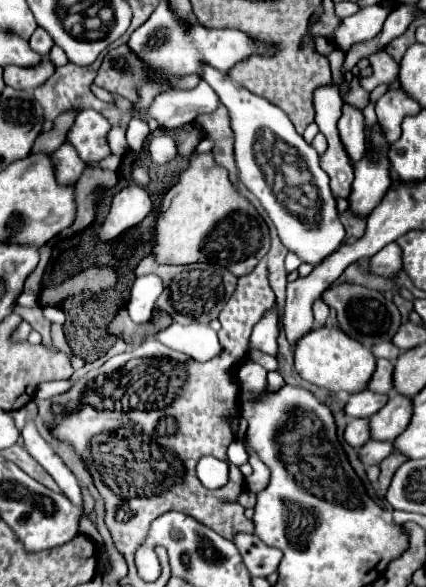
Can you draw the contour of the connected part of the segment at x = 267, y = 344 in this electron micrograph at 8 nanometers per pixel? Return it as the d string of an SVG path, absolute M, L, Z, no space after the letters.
M273 305L273 309L267 309L267 315L263 315L263 321L259 321L251 335L251 349L263 349L269 355L277 355L279 343L279 309Z

